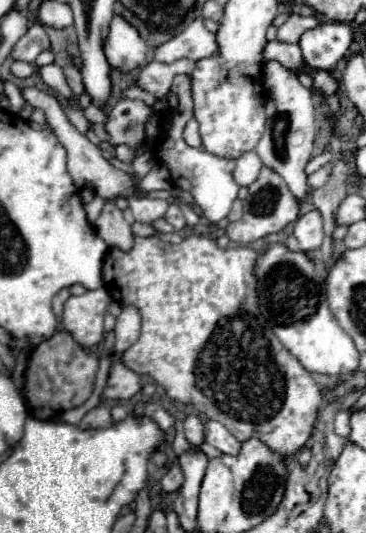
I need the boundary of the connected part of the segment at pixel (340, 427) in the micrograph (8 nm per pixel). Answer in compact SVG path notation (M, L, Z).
M347 411L337 413L337 417L335 417L335 433L339 437L343 437L343 439L349 437L349 413Z

